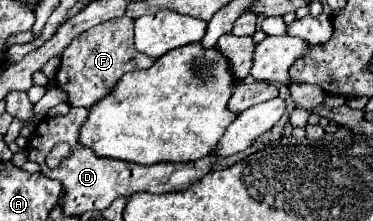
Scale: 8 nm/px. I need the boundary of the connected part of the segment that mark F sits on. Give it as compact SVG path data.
M118 17L88 29L66 47L56 73L56 85L68 93L68 103L72 107L92 107L116 87L122 75L136 69L148 69L152 63L154 57L148 57L134 47L134 19Z

